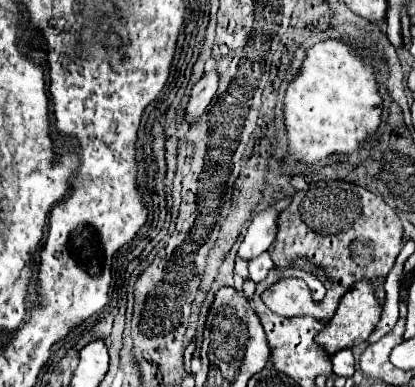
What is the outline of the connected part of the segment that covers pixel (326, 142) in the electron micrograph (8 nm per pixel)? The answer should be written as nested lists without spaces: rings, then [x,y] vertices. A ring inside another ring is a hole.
[[[324,39],[308,49],[308,57],[302,65],[302,73],[288,85],[284,99],[284,119],[288,129],[288,165],[294,159],[302,163],[318,163],[326,161],[330,155],[352,153],[356,147],[362,147],[364,139],[376,131],[382,115],[382,99],[378,95],[376,73],[370,65],[366,65],[364,57],[358,57],[350,45],[340,39]]]

